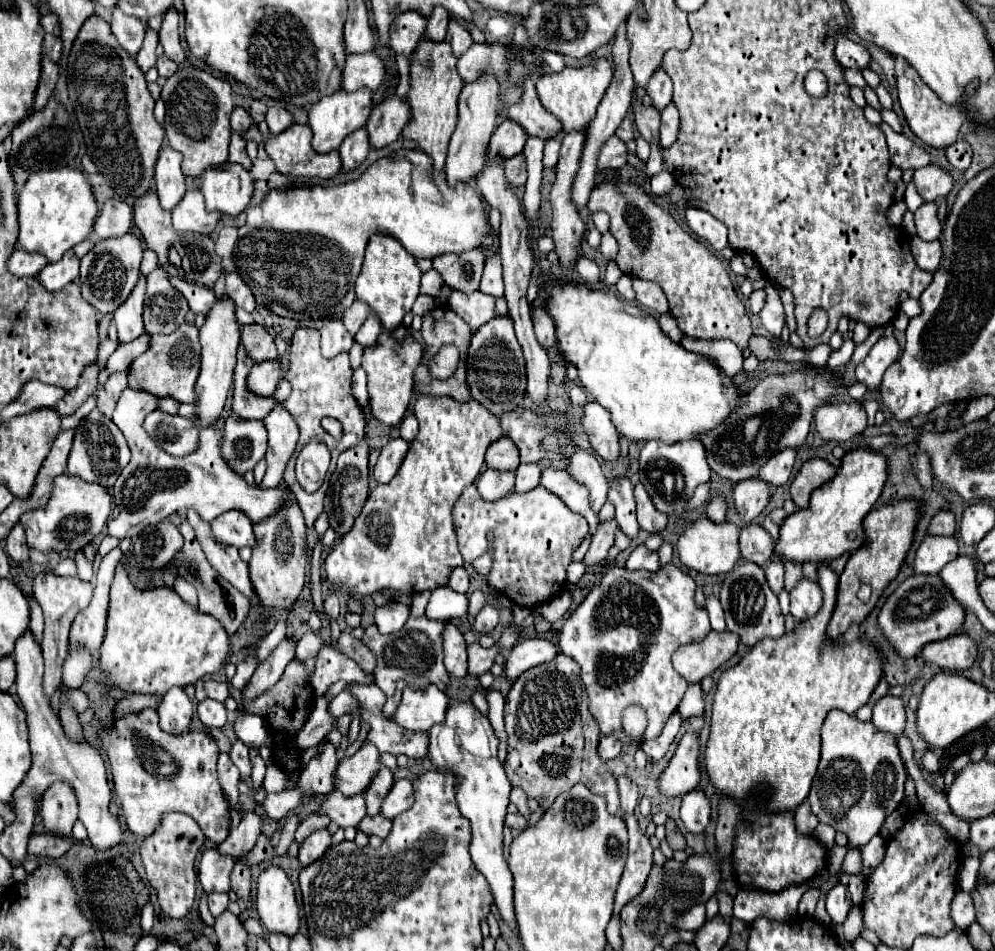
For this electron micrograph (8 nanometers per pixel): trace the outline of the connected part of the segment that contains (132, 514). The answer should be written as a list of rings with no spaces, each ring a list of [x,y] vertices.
[[[127,387],[115,407],[113,423],[125,435],[125,441],[131,449],[131,461],[113,485],[113,497],[119,507],[119,515],[107,523],[107,535],[119,539],[135,537],[147,525],[155,525],[179,509],[195,509],[205,521],[213,521],[225,511],[239,509],[255,523],[267,515],[273,515],[281,507],[279,489],[263,491],[259,487],[249,487],[243,477],[235,475],[225,465],[219,451],[221,431],[217,431],[217,427],[207,427],[199,437],[197,449],[185,457],[173,457],[161,451],[143,429],[143,419],[147,413],[157,409],[157,401],[159,399],[151,393]]]

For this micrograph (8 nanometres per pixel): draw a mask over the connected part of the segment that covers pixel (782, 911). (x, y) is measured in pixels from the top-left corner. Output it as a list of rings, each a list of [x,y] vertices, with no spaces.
[[[807,883],[793,885],[783,889],[781,893],[769,893],[769,891],[745,891],[741,889],[735,895],[733,905],[733,917],[751,923],[759,915],[765,915],[775,921],[793,919],[798,917],[797,905],[801,895],[809,889]]]

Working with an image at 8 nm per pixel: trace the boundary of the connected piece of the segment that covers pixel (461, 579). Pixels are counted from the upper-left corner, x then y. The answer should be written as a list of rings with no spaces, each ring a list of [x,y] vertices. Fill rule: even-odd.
[[[465,567],[453,569],[453,573],[449,575],[449,583],[447,585],[453,591],[457,591],[457,593],[467,593],[467,589],[469,589],[469,575],[467,575]]]

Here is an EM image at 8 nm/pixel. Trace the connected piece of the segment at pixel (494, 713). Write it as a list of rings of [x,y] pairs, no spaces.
[[[481,683],[477,687],[485,696],[489,713],[488,719],[495,731],[495,735],[499,739],[499,760],[504,765],[505,757],[507,754],[507,732],[504,724],[504,699],[500,692],[495,690],[485,689]]]

